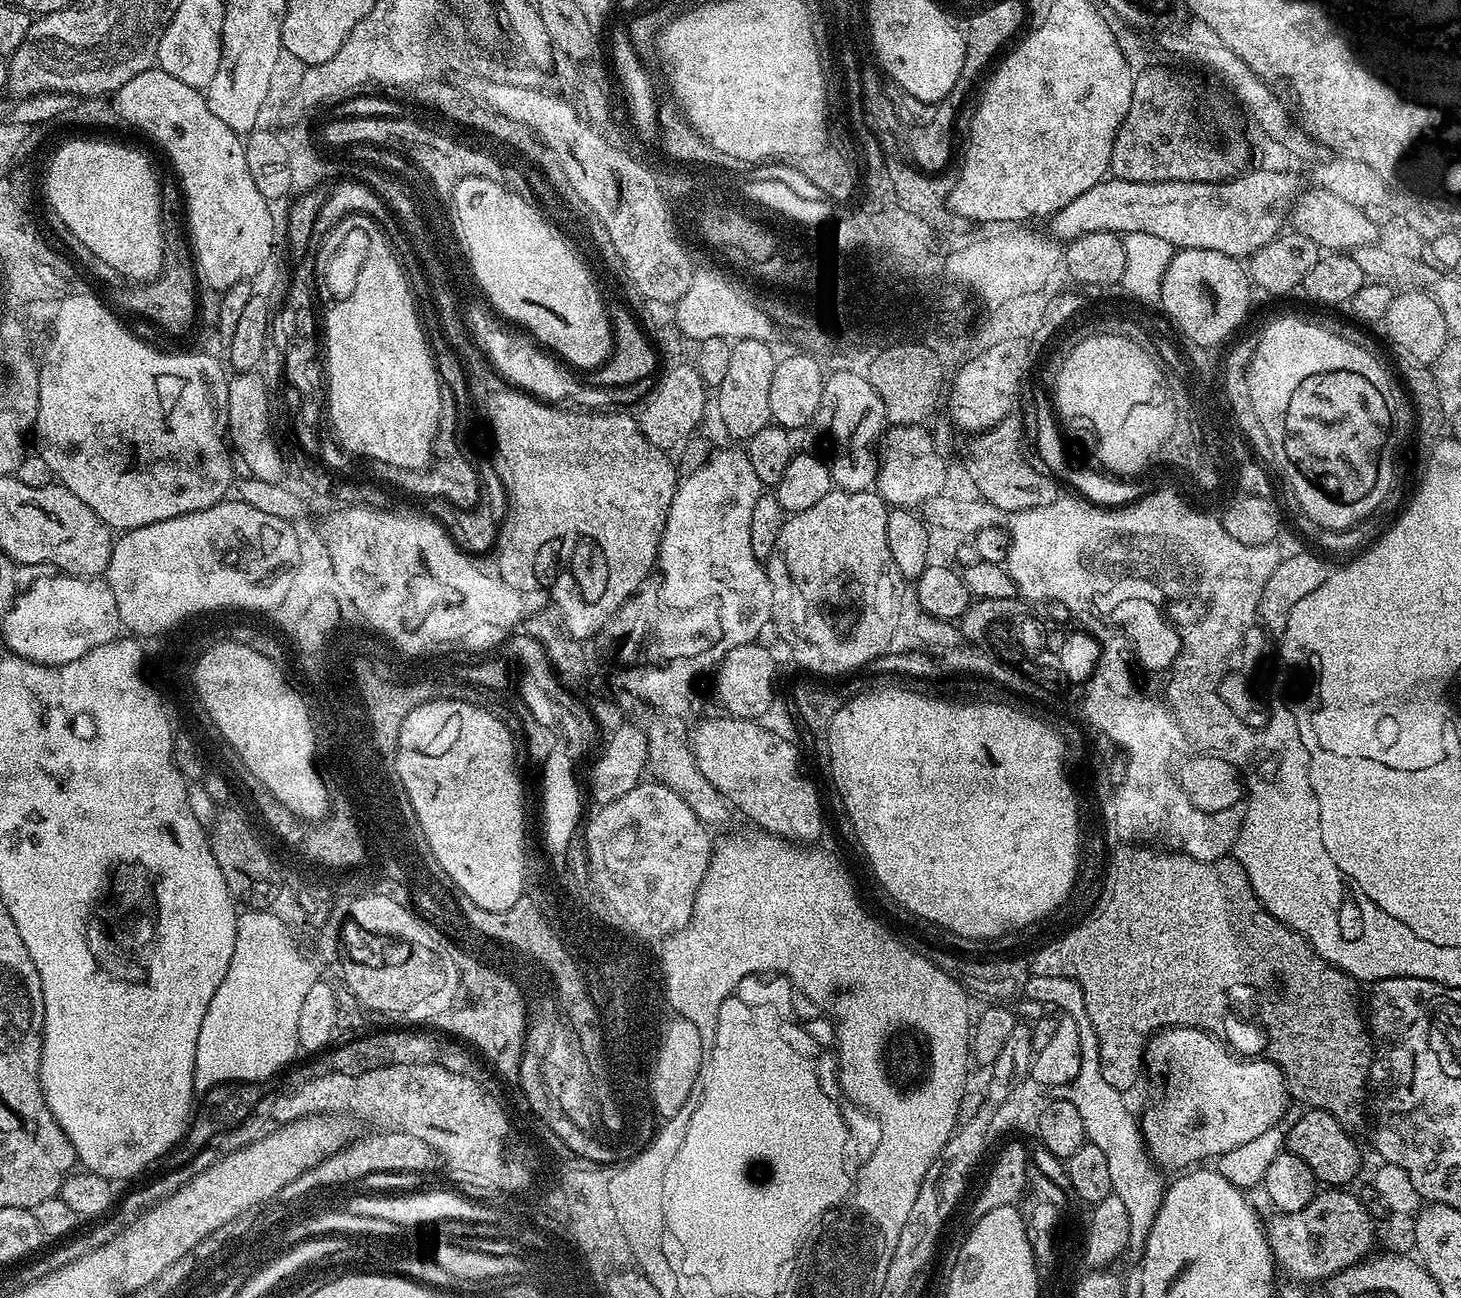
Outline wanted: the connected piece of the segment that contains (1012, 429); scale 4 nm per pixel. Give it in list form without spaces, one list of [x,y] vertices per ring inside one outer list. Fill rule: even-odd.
[[[1013,414],[993,428],[987,428],[985,432],[971,437],[972,445],[968,448],[968,476],[972,479],[973,486],[980,491],[977,493],[1003,512],[1050,506],[1050,502],[1054,502],[1058,495],[1055,484],[1057,481],[1028,461],[1028,456],[1024,453],[1024,435],[1026,429],[1023,419]]]

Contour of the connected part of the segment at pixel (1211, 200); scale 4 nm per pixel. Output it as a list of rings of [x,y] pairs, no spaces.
[[[1260,168],[1257,172],[1245,171],[1218,184],[1171,180],[1170,182],[1126,182],[1115,178],[1099,180],[1086,194],[1078,194],[1070,206],[1062,206],[1050,217],[1051,235],[1061,242],[1071,242],[1095,232],[1155,234],[1170,242],[1173,249],[1193,248],[1214,250],[1218,254],[1251,258],[1262,246],[1281,235],[1280,228],[1289,219],[1292,205],[1301,195],[1300,180],[1292,172],[1279,172],[1276,168]]]

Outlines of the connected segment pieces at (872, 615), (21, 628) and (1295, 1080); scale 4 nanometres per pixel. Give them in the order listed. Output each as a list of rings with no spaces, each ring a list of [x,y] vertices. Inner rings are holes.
[[[834,490],[826,494],[826,498],[821,498],[815,506],[809,506],[801,512],[791,513],[785,519],[782,530],[778,534],[776,548],[772,551],[772,557],[766,562],[768,581],[773,591],[772,620],[774,621],[774,631],[786,642],[787,651],[793,658],[805,668],[805,673],[816,676],[834,675],[837,678],[843,677],[843,672],[852,672],[855,668],[864,668],[880,659],[889,651],[892,639],[896,636],[896,630],[900,626],[900,618],[904,610],[904,587],[906,581],[902,570],[898,570],[898,565],[894,563],[894,554],[890,554],[890,546],[886,542],[886,522],[890,506],[880,497],[880,493],[875,490],[867,492],[842,492]]]
[[[48,574],[45,580],[36,580],[17,595],[13,606],[2,616],[4,622],[4,640],[8,643],[7,651],[30,660],[33,664],[59,666],[90,654],[94,646],[117,639],[121,635],[122,625],[114,594],[103,579],[90,576],[69,576],[67,574]]]
[[[1153,848],[1150,852],[1135,852],[1135,849],[1125,849],[1123,852],[1116,854],[1115,860],[1113,860],[1111,876],[1108,877],[1107,891],[1104,892],[1104,900],[1100,901],[1100,907],[1096,910],[1096,920],[1088,920],[1084,927],[1080,928],[1080,931],[1072,933],[1067,936],[1067,939],[1060,940],[1059,944],[1054,944],[1051,948],[1046,947],[1043,943],[1037,947],[1037,952],[1033,954],[1032,960],[1030,959],[1030,972],[1033,977],[1043,978],[1046,975],[1054,976],[1065,976],[1068,979],[1072,979],[1074,982],[1080,984],[1081,990],[1085,994],[1086,1011],[1090,1016],[1090,1021],[1094,1024],[1094,1031],[1098,1036],[1098,1049],[1101,1051],[1101,1072],[1102,1077],[1106,1078],[1107,1085],[1114,1086],[1114,1089],[1120,1093],[1128,1094],[1132,1087],[1140,1080],[1140,1072],[1142,1076],[1142,1061],[1146,1056],[1146,1038],[1151,1037],[1153,1033],[1162,1028],[1171,1028],[1173,1026],[1179,1026],[1181,1028],[1203,1028],[1206,1032],[1211,1032],[1212,1035],[1220,1037],[1233,1052],[1239,1054],[1244,1058],[1263,1058],[1270,1046],[1270,1042],[1276,1042],[1286,1048],[1290,1048],[1290,1056],[1288,1060],[1282,1060],[1278,1062],[1277,1066],[1284,1072],[1284,1077],[1288,1081],[1288,1090],[1293,1101],[1301,1100],[1304,1106],[1308,1108],[1321,1108],[1331,1114],[1343,1128],[1349,1130],[1356,1130],[1356,1127],[1364,1120],[1364,1092],[1366,1096],[1366,1089],[1370,1084],[1370,1069],[1372,1066],[1372,1058],[1374,1055],[1374,1041],[1370,1035],[1370,1029],[1366,1023],[1365,1013],[1362,1011],[1362,1000],[1356,997],[1356,988],[1358,988],[1357,981],[1353,980],[1351,976],[1347,976],[1340,968],[1335,968],[1332,964],[1327,964],[1316,951],[1302,939],[1298,934],[1289,935],[1284,928],[1277,927],[1275,923],[1268,916],[1264,915],[1264,912],[1260,911],[1260,906],[1256,904],[1256,900],[1252,899],[1252,894],[1249,891],[1248,885],[1245,884],[1244,873],[1237,867],[1238,861],[1231,855],[1223,856],[1220,860],[1196,860],[1192,856],[1185,856],[1182,852],[1173,852],[1171,850],[1157,850]]]

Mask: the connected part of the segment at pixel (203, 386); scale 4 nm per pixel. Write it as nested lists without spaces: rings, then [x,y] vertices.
[[[84,290],[75,294],[65,295],[65,300],[56,308],[56,317],[50,321],[50,339],[52,341],[43,349],[42,357],[38,367],[44,371],[44,376],[40,376],[40,386],[38,387],[38,416],[34,429],[34,440],[36,436],[35,451],[50,466],[53,477],[63,487],[68,488],[102,522],[106,522],[113,530],[131,530],[150,526],[154,522],[162,522],[166,518],[178,518],[182,514],[190,514],[198,510],[206,510],[210,506],[220,503],[229,495],[233,487],[234,479],[230,470],[230,437],[228,435],[228,381],[229,377],[224,376],[220,369],[220,360],[215,356],[208,355],[203,350],[196,352],[159,352],[152,344],[147,344],[144,340],[139,340],[132,332],[127,332],[120,325],[120,320],[115,311],[108,306],[103,299],[96,296],[87,296]]]

